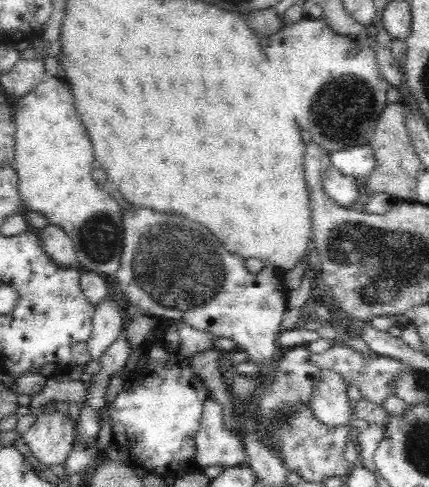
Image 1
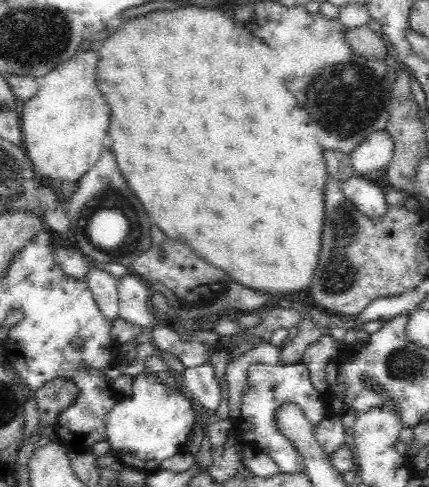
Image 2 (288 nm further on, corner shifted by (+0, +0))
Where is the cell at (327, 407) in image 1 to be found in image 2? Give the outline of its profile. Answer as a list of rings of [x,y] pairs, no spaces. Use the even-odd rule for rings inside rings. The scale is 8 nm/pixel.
[[[332,414],[330,418],[324,418],[316,428],[314,428],[314,438],[322,448],[322,454],[326,460],[330,460],[346,442],[350,440],[350,432],[344,430],[340,418]]]

